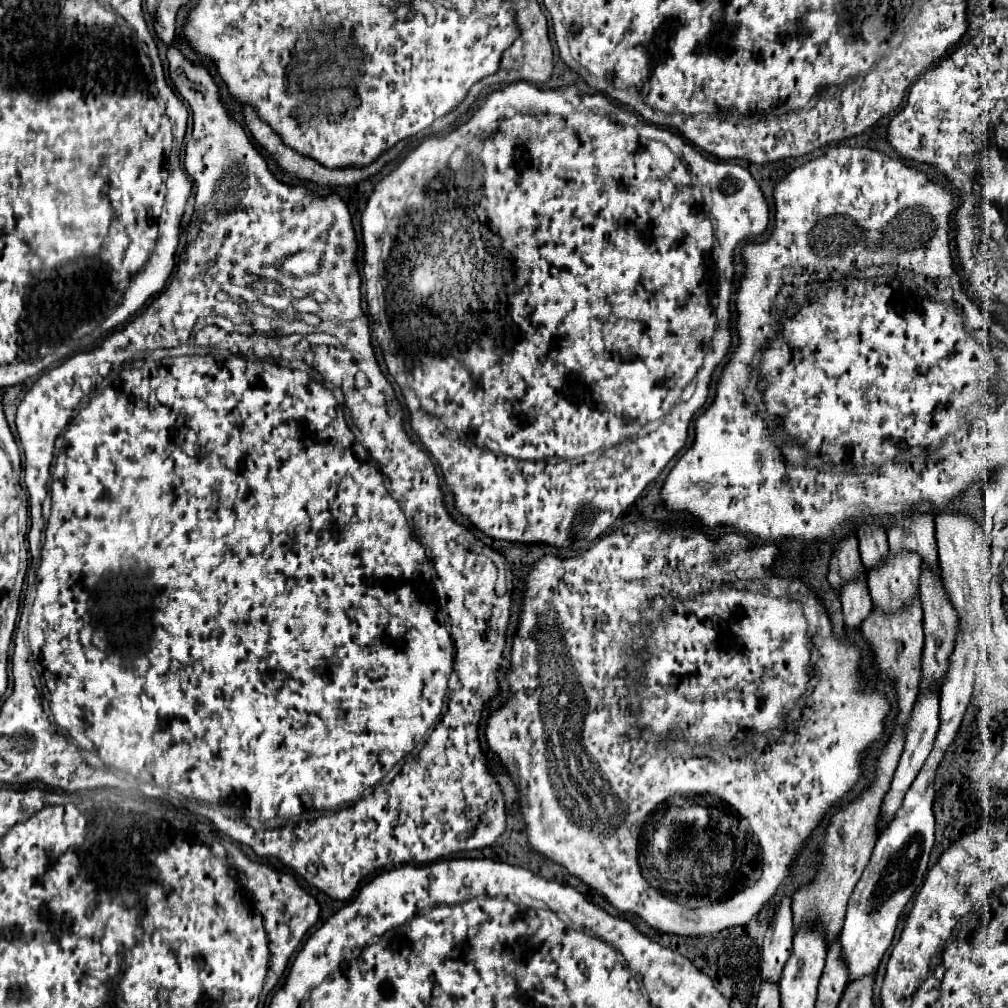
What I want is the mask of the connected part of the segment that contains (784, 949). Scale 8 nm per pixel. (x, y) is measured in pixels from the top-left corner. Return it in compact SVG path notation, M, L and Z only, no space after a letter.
M782 899L774 919L764 937L762 949L762 979L768 983L778 983L782 967L792 955L792 909L790 899Z

